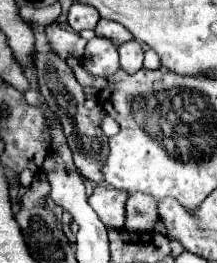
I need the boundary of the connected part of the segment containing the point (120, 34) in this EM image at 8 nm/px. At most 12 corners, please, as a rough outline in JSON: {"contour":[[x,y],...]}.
{"contour":[[99,19],[95,33],[111,39],[117,47],[131,41],[123,25]]}

